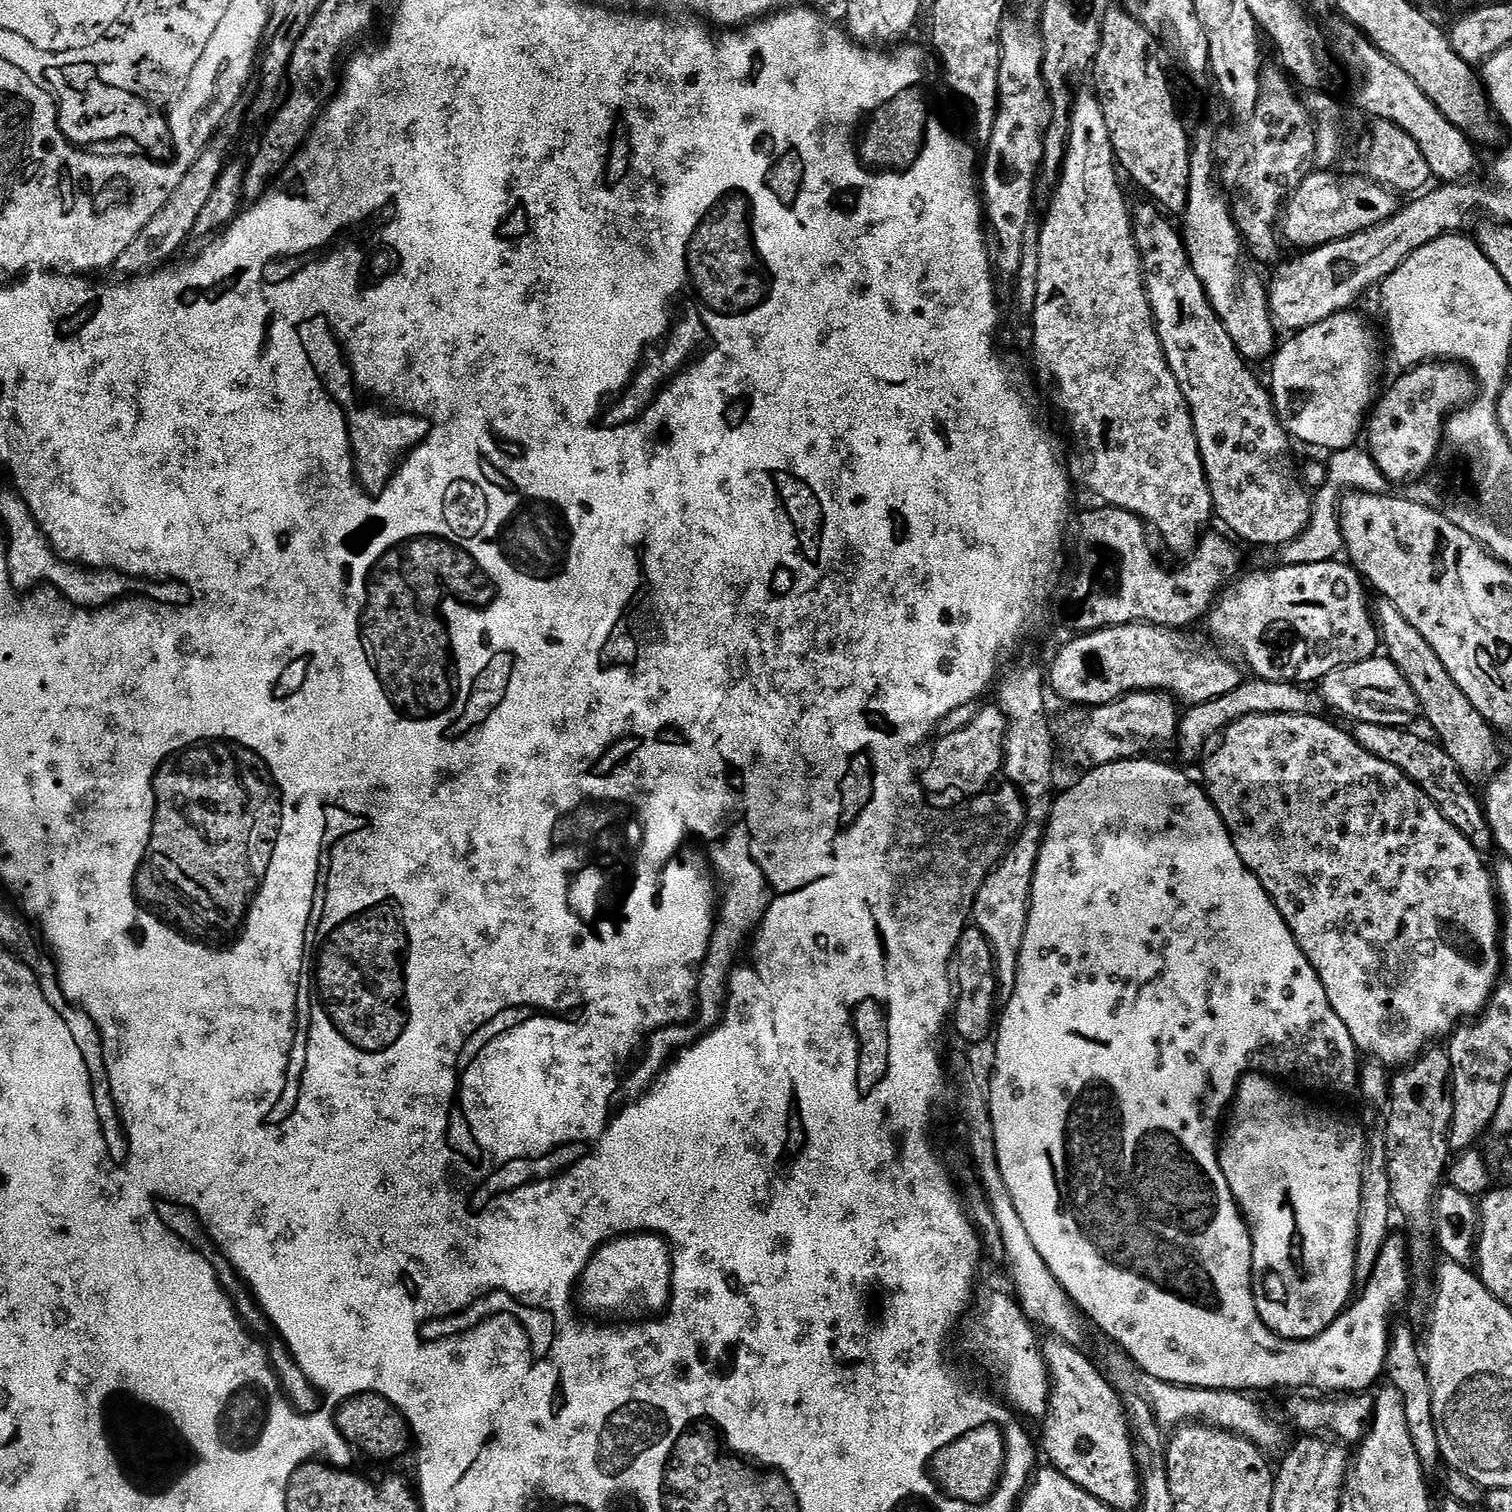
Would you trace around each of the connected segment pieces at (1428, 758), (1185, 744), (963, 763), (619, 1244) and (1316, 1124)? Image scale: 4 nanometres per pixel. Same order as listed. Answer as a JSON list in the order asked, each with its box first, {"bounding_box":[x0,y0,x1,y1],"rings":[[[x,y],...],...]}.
[{"bounding_box":[1352,723,1495,852],"rings":[[[1355,723],[1352,728],[1355,740],[1368,753],[1390,762],[1391,765],[1398,766],[1435,802],[1442,810],[1443,816],[1462,834],[1465,834],[1466,838],[1470,839],[1476,849],[1481,852],[1486,852],[1488,848],[1491,849],[1495,845],[1495,839],[1479,795],[1476,796],[1473,793],[1475,792],[1473,787],[1458,770],[1454,758],[1451,758],[1450,754],[1446,754],[1443,745],[1434,740],[1432,742],[1412,731],[1408,728],[1378,726],[1377,723]]]},{"bounding_box":[1178,678,1322,755],"rings":[[[1259,678],[1245,679],[1230,694],[1222,694],[1205,704],[1193,704],[1181,715],[1178,745],[1186,755],[1200,752],[1208,744],[1211,736],[1219,737],[1224,729],[1229,728],[1236,720],[1254,714],[1298,714],[1307,716],[1321,711],[1322,700],[1315,691],[1299,684],[1270,682]]]},{"bounding_box":[922,703,1008,798],"rings":[[[995,703],[979,708],[975,709],[977,712],[961,728],[946,733],[940,741],[937,739],[931,745],[932,757],[928,765],[922,768],[922,788],[925,793],[948,792],[953,788],[956,792],[965,792],[963,795],[971,798],[989,791],[997,783],[996,775],[999,777],[1004,771],[1008,719]]]},{"bounding_box":[578,1232,672,1314],"rings":[[[650,1232],[625,1234],[603,1244],[592,1255],[578,1285],[579,1303],[584,1303],[592,1312],[649,1308],[652,1314],[660,1314],[667,1309],[671,1298],[672,1249],[664,1237]]]},{"bounding_box":[1218,1074,1369,1340],"rings":[[[1245,1074],[1240,1077],[1240,1087],[1236,1089],[1230,1105],[1230,1115],[1222,1132],[1218,1151],[1222,1174],[1226,1174],[1226,1182],[1245,1220],[1248,1221],[1248,1231],[1252,1233],[1252,1293],[1256,1296],[1258,1314],[1262,1322],[1282,1338],[1309,1340],[1322,1334],[1322,1330],[1329,1328],[1344,1313],[1354,1296],[1352,1287],[1357,1287],[1358,1284],[1355,1274],[1356,1243],[1359,1240],[1359,1220],[1362,1211],[1363,1168],[1369,1146],[1364,1128],[1362,1130],[1356,1124],[1347,1124],[1328,1112],[1319,1112],[1318,1109],[1311,1108],[1306,1101],[1299,1100],[1294,1093],[1287,1092],[1280,1084],[1283,1083],[1277,1082],[1268,1074]]]}]

